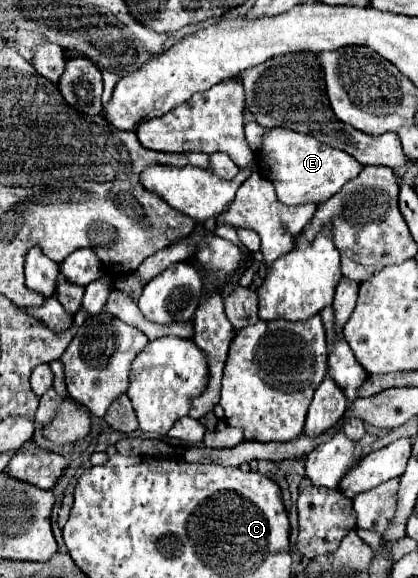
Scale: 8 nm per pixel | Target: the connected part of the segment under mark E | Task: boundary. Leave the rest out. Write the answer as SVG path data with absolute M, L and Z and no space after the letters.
M286 127L264 129L263 147L256 153L258 171L272 181L276 197L286 205L304 205L304 203L324 203L336 195L342 185L350 179L356 179L364 169L362 163L356 163L348 153L318 143L312 135L296 133Z

